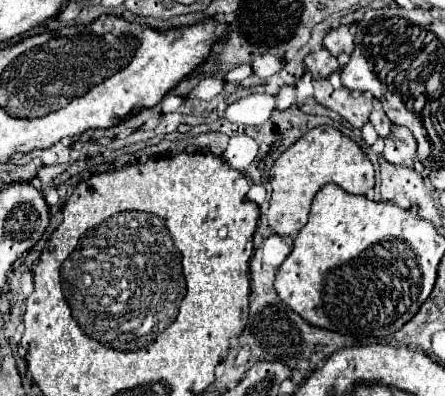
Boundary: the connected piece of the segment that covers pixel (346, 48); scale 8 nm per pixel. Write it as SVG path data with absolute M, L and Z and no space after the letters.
M337 26L337 28L333 28L333 30L325 36L323 46L325 46L333 56L353 54L353 50L355 50L355 36L351 34L349 26Z

